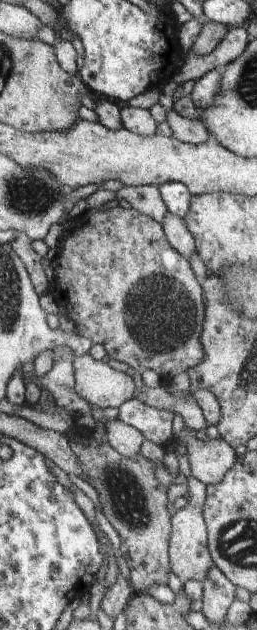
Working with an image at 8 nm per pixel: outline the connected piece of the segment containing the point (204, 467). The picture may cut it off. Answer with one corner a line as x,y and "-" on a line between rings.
195,436
185,447
191,475
206,486
218,484
238,456
234,447
223,438
199,439

